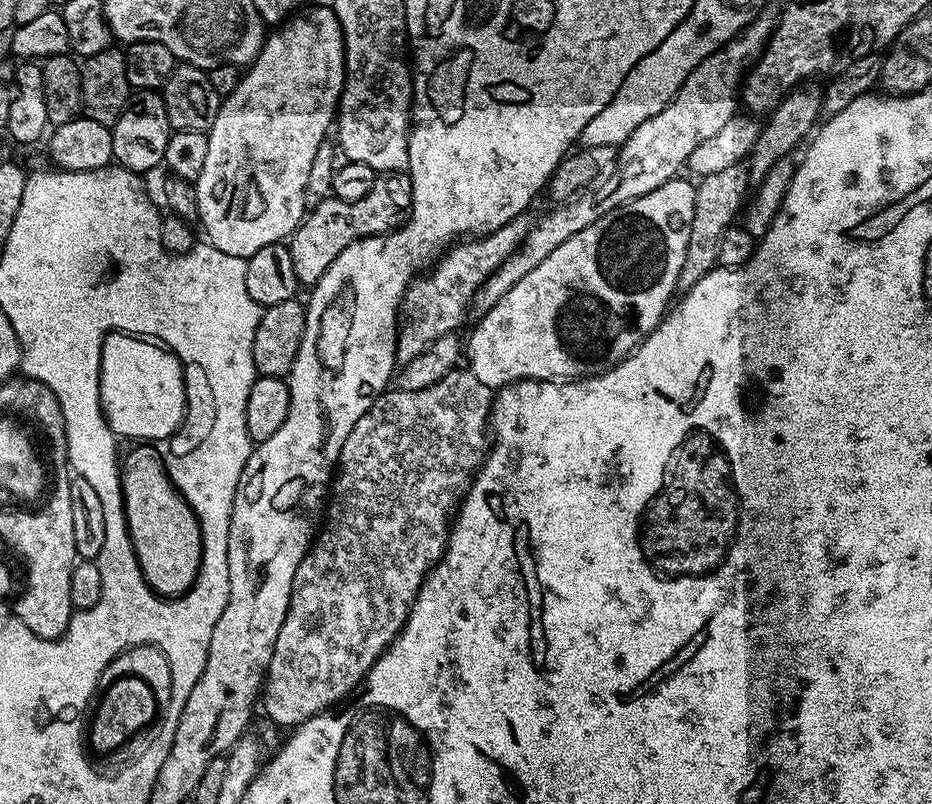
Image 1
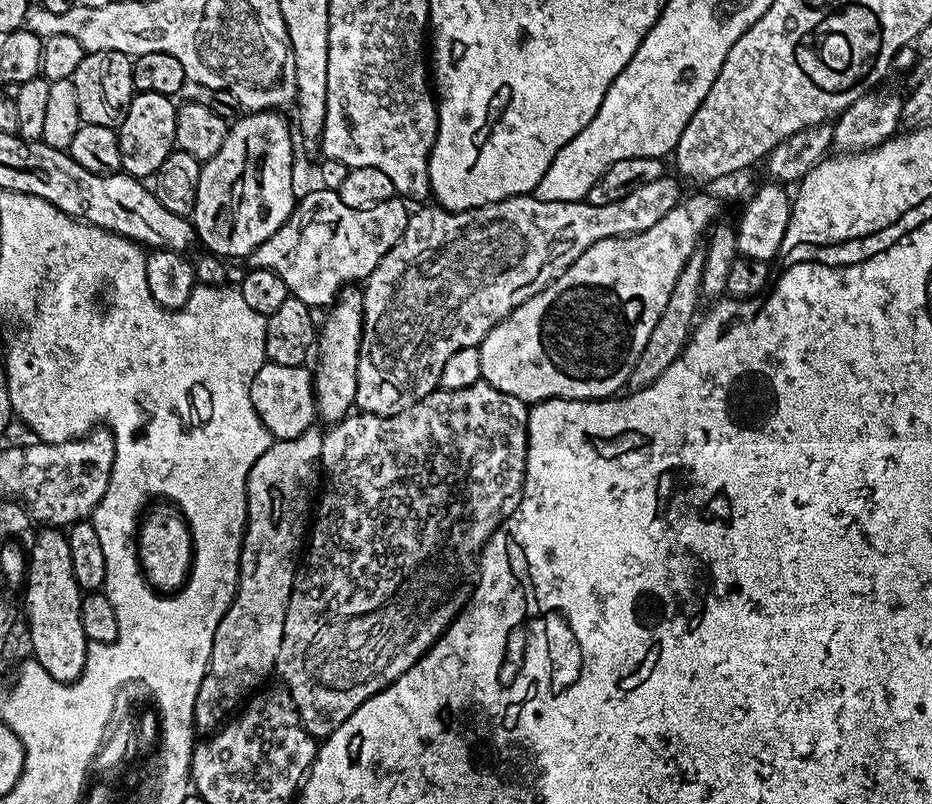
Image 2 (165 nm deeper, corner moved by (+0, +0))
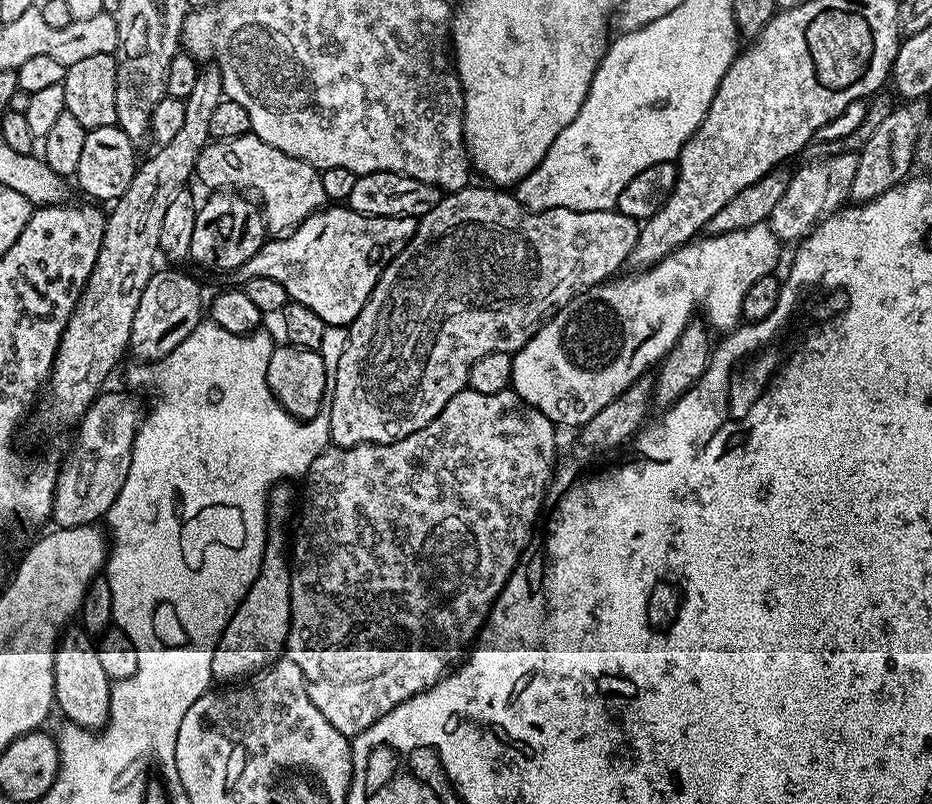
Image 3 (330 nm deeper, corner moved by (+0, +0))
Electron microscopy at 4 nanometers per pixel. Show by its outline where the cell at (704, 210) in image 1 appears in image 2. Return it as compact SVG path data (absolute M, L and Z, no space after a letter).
M697 250L686 262L684 272L678 278L674 290L670 294L670 302L666 302L666 310L662 310L662 318L658 318L658 326L650 333L650 339L642 349L638 362L630 370L630 378L627 387L634 392L640 392L646 386L650 386L682 354L682 350L688 345L688 339L692 336L692 329L698 320L702 301L702 272L704 270L704 252Z

